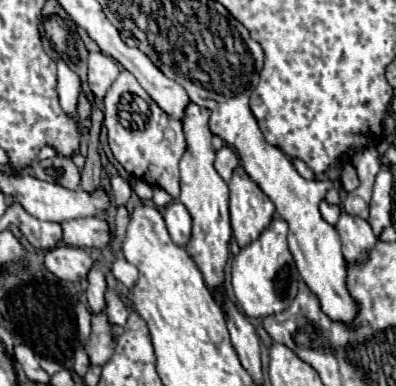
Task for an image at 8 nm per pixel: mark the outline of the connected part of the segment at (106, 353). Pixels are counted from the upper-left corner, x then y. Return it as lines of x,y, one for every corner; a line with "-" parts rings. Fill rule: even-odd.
104,311
100,315
92,315
92,333
86,343
86,351
92,365
104,365
114,353
114,341
110,337
110,323

